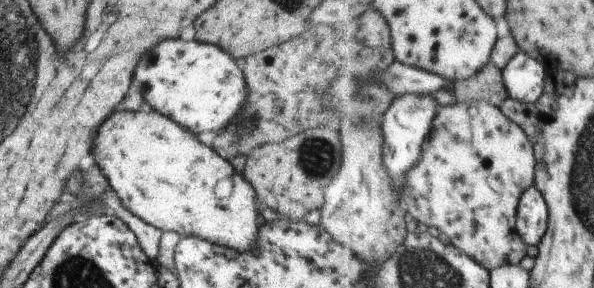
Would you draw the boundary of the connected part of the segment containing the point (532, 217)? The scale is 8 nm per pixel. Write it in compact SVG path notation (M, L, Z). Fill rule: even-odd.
M534 185L520 202L519 232L528 246L540 246L550 224L551 206L543 191Z

